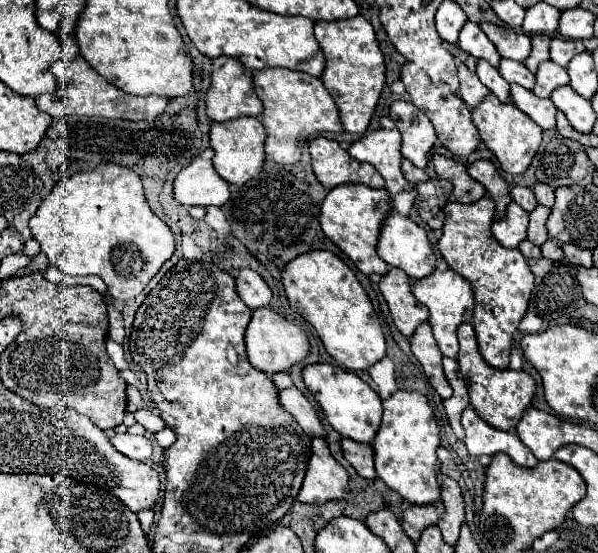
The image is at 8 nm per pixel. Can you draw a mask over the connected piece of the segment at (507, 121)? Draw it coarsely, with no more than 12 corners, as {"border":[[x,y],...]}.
{"border":[[487,95],[473,109],[481,141],[509,175],[535,157],[543,131]]}

